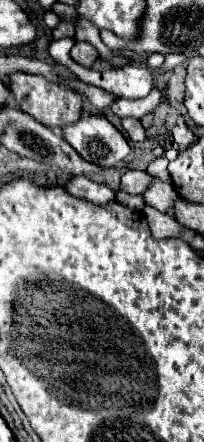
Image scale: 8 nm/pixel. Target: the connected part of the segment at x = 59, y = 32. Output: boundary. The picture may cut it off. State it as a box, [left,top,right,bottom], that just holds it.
[52,20,75,40]

